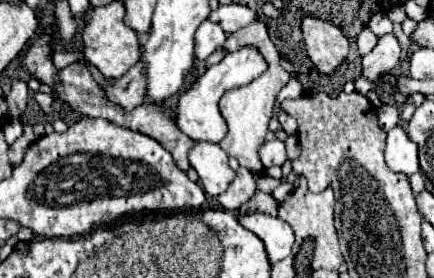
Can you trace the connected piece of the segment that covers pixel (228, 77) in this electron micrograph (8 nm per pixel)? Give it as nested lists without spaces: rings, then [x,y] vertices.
[[[243,46],[235,52],[229,52],[219,64],[211,66],[205,70],[205,74],[193,84],[193,88],[189,88],[177,104],[175,110],[175,120],[177,126],[193,140],[205,140],[205,142],[213,142],[219,144],[223,140],[223,136],[227,134],[227,124],[219,112],[219,100],[223,96],[223,92],[249,84],[251,80],[255,80],[257,76],[261,76],[267,70],[267,60],[265,56],[259,52],[257,46]]]

